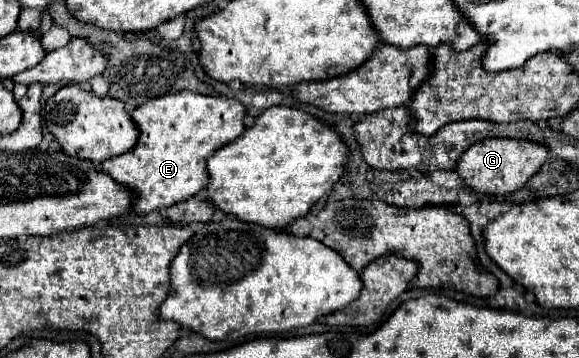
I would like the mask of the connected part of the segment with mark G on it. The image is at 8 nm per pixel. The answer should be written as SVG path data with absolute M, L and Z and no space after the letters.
M487 138L475 142L455 164L455 172L463 178L465 186L473 192L505 196L527 184L527 180L541 168L549 150L541 144L527 140L511 140L511 138Z

